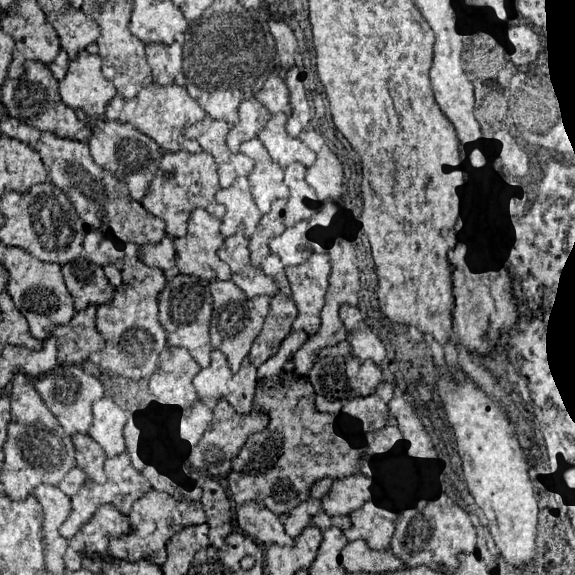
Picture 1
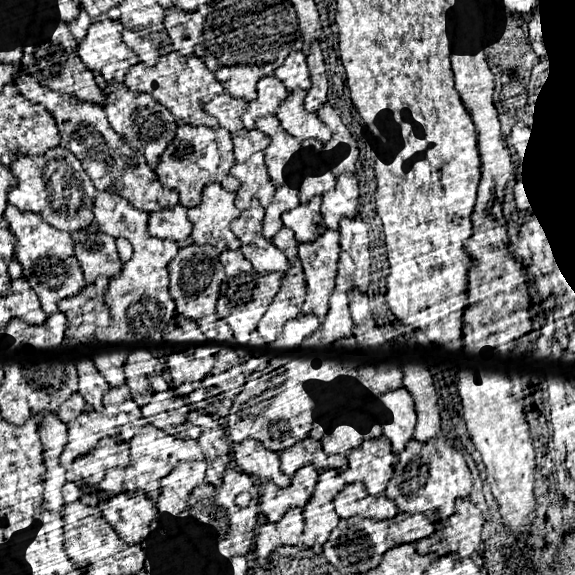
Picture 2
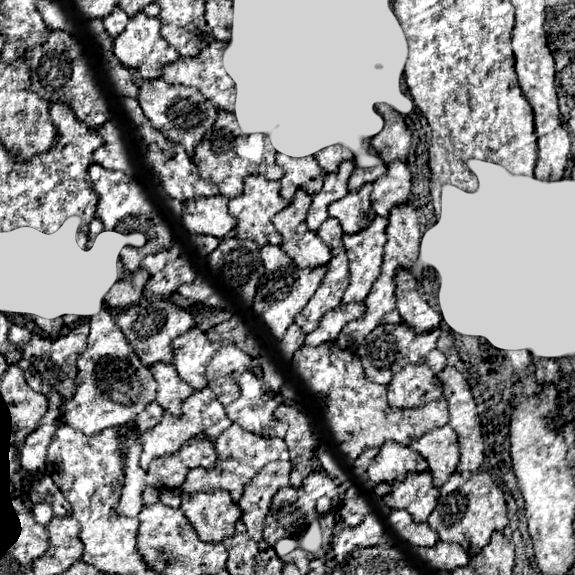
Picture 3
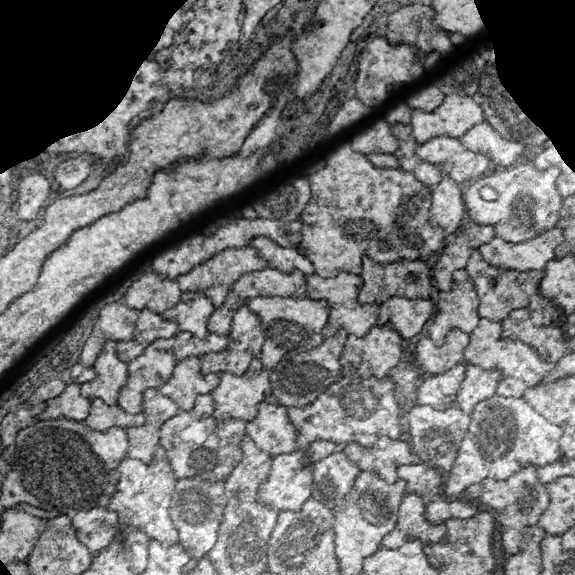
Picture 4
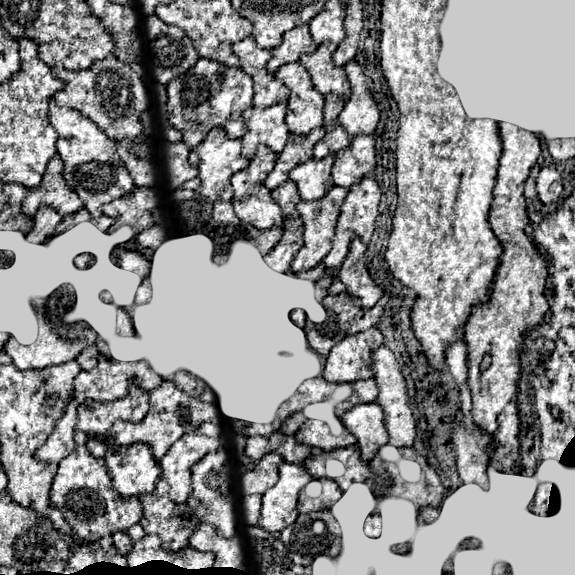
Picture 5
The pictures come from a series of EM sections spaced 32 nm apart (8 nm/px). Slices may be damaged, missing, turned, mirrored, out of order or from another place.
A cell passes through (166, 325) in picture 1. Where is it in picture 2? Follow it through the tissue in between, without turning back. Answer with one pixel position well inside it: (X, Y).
(196, 273)

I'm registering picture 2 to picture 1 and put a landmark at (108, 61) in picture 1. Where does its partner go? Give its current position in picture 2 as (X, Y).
(130, 28)

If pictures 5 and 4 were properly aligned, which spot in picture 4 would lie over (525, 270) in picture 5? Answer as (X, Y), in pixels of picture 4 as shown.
(156, 137)

